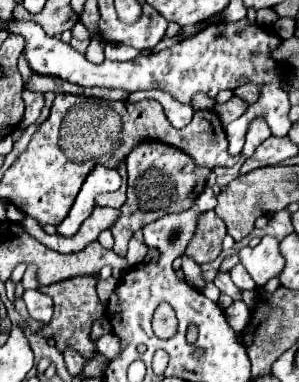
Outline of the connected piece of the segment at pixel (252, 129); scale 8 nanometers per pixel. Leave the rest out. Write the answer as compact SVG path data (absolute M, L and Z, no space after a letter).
M260 116L260 118L254 118L248 126L248 132L246 132L246 144L244 144L244 150L242 154L248 158L266 138L270 138L270 128L266 124L266 120Z

